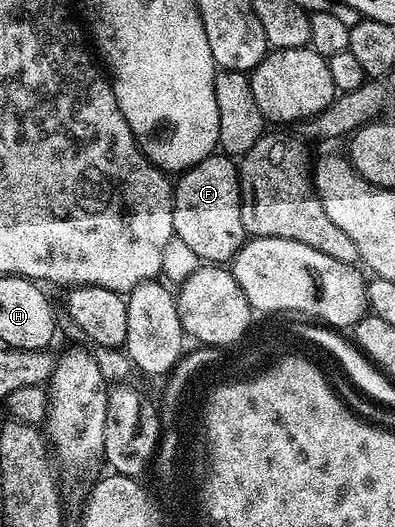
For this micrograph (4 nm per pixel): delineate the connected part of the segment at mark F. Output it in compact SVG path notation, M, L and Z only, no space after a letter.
M213 153L198 161L188 171L183 172L175 180L172 193L172 212L174 213L175 238L181 239L187 247L208 265L224 265L240 251L246 241L246 232L242 225L242 209L240 208L240 173L237 164L223 153Z

